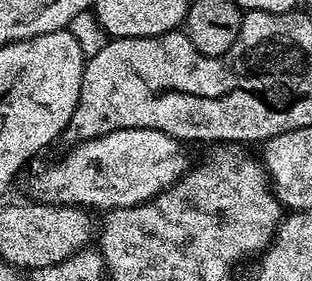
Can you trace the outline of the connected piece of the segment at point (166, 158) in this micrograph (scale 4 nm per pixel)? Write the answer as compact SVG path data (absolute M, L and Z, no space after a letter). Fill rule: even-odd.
M154 128L115 130L106 136L75 143L69 150L72 151L65 158L58 159L49 170L37 172L36 179L32 182L33 199L53 206L83 206L93 211L100 210L99 212L121 210L127 206L137 206L139 202L148 202L174 185L190 169L188 154L184 151L187 150L185 143Z

